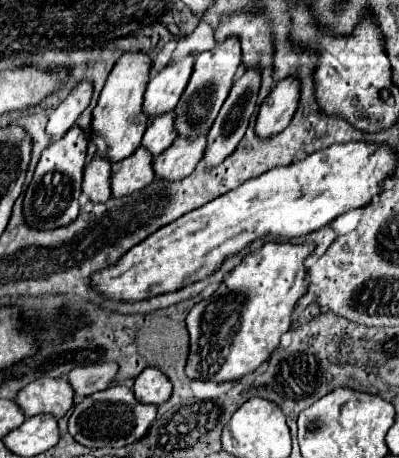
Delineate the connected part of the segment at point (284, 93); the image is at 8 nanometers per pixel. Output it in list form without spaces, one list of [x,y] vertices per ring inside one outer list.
[[[294,75],[280,79],[260,107],[256,135],[266,139],[282,131],[292,121],[298,109],[298,101],[300,101],[300,79]]]

